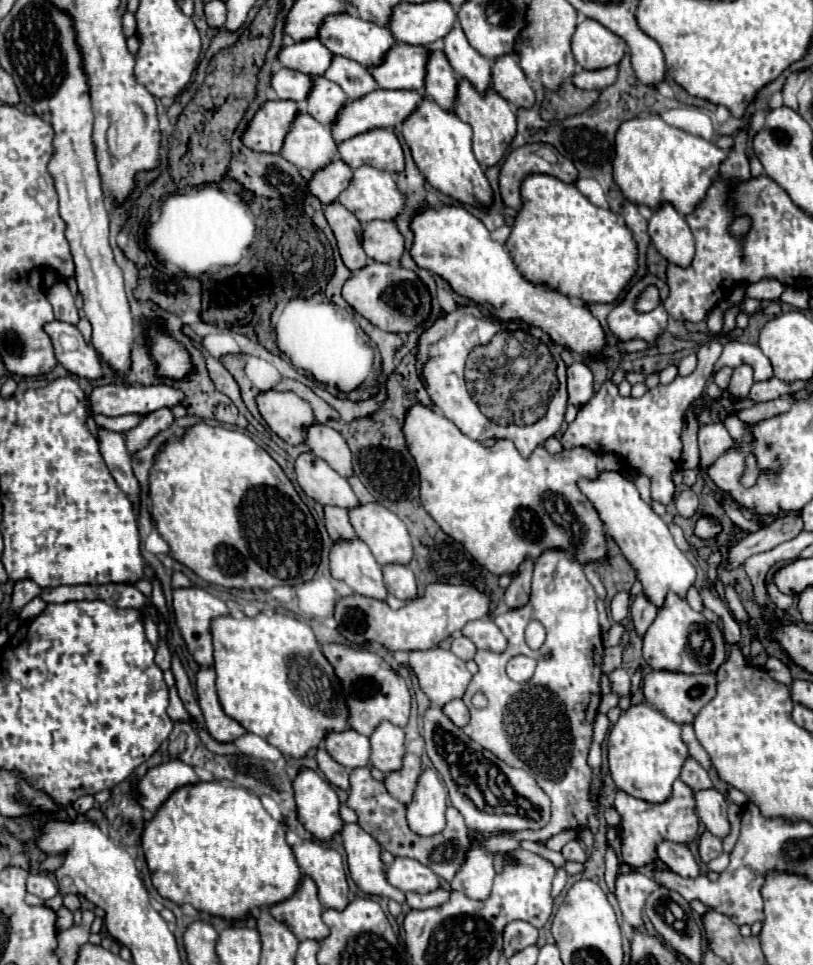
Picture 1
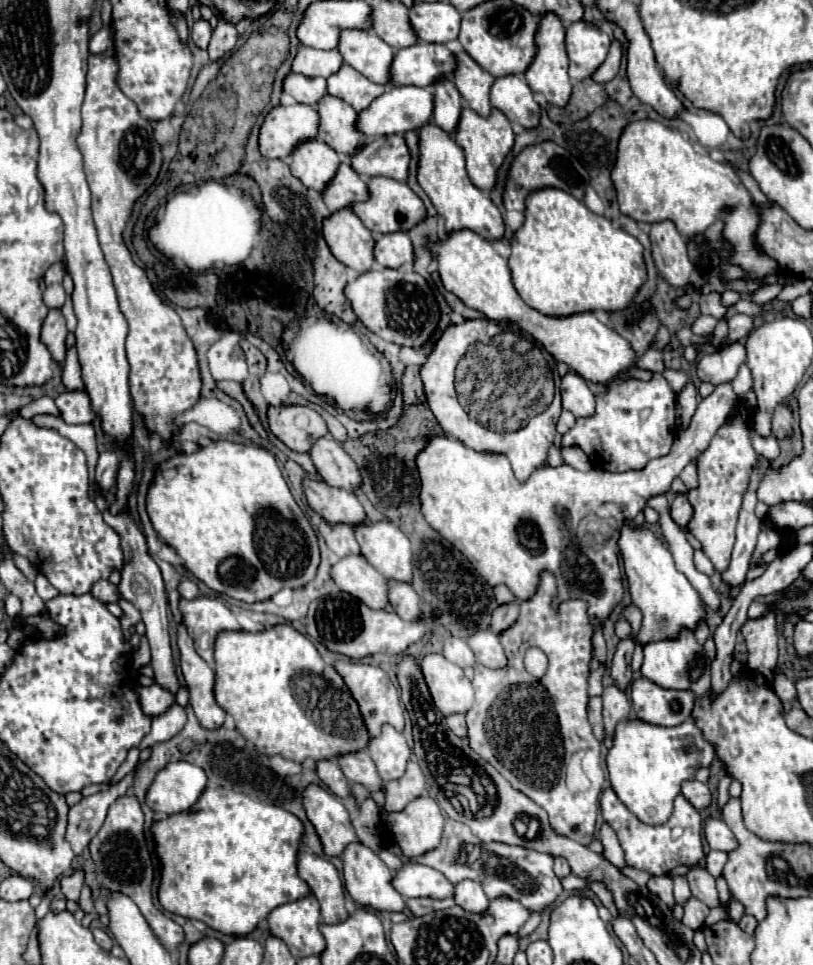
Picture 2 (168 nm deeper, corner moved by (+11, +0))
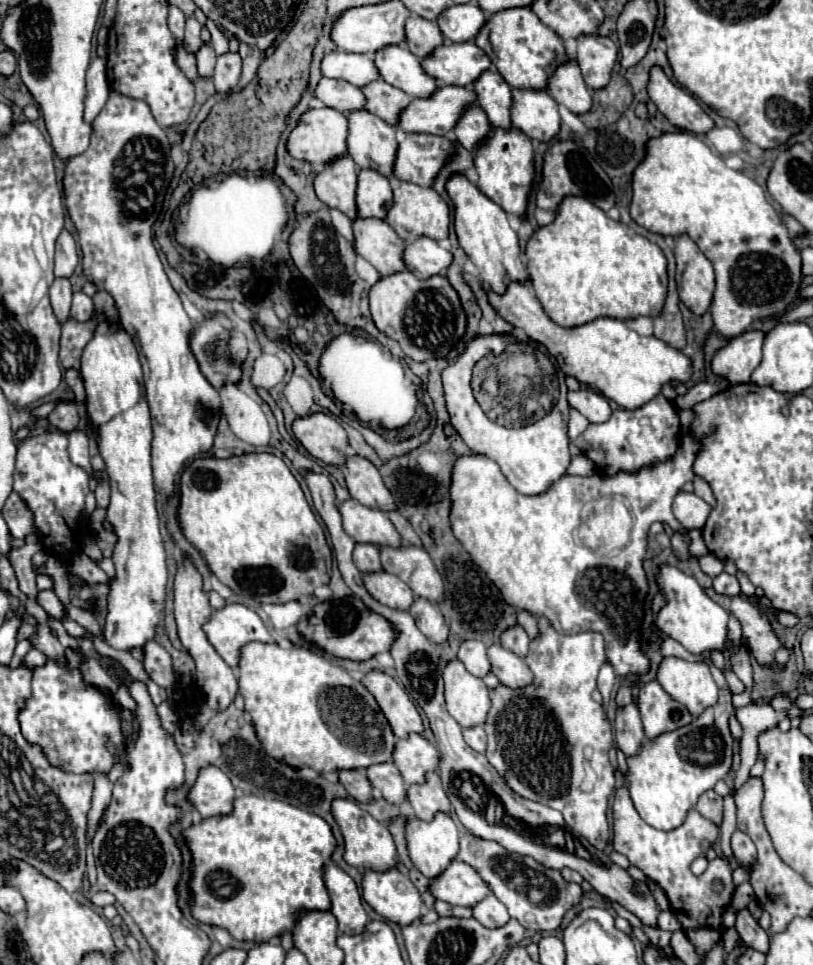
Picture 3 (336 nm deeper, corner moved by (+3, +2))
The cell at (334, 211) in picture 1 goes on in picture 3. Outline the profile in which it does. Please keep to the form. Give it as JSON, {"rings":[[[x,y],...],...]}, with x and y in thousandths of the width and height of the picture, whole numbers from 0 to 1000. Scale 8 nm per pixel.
{"rings":[[[439,226],[434,230],[437,238],[437,261],[456,272],[469,286],[478,286],[498,280],[496,259],[498,251],[488,240],[466,226]]]}

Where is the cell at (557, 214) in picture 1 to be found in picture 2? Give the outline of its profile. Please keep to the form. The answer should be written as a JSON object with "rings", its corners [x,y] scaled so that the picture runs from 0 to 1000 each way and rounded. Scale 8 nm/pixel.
{"rings":[[[665,195],[646,207],[646,230],[629,249],[626,280],[638,307],[656,319],[678,327],[700,327],[727,321],[766,321],[776,315],[779,305],[793,292],[791,255],[769,238],[759,236],[744,224],[727,220],[715,207],[688,195]]]}

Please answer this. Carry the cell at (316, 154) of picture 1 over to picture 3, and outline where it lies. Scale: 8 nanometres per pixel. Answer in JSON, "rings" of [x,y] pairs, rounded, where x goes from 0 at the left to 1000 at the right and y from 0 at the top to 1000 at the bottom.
{"rings":[[[419,162],[402,170],[387,184],[387,199],[395,209],[405,216],[415,216],[432,228],[439,228],[439,172],[429,162]]]}

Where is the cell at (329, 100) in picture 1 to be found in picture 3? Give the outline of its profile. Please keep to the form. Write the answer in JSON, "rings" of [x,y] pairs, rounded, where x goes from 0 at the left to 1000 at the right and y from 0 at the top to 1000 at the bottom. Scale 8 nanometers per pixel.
{"rings":[[[432,116],[429,120],[427,160],[442,174],[461,176],[474,184],[483,184],[483,170],[488,160],[486,133],[461,118]]]}

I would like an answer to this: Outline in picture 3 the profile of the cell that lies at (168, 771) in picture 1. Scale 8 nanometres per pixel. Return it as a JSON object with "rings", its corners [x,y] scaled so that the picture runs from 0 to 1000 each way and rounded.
{"rings":[[[264,794],[250,796],[237,819],[232,821],[232,829],[240,833],[250,848],[282,844],[287,839],[289,827],[292,821],[284,808]]]}

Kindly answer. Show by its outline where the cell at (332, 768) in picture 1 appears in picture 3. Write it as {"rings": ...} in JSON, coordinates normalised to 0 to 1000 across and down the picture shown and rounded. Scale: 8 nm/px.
{"rings":[[[422,798],[417,800],[417,808],[419,812],[424,815],[424,819],[429,821],[432,827],[437,827],[439,831],[456,831],[459,825],[456,825],[456,819],[459,815],[451,812],[451,802],[446,798]]]}

